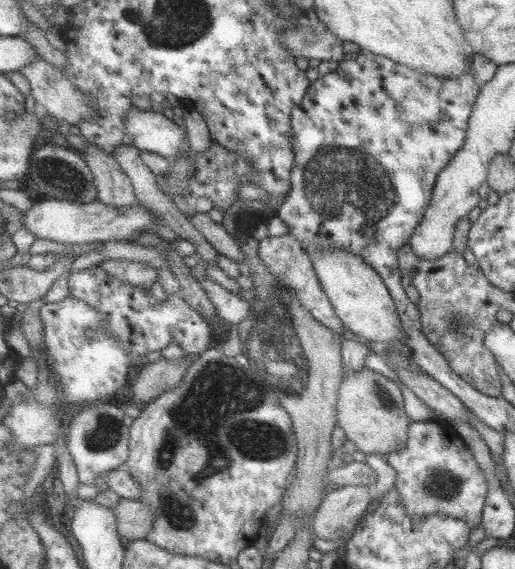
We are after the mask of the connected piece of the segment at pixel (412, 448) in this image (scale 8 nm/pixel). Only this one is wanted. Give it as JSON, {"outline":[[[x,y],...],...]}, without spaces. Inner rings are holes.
{"outline":[[[430,420],[410,421],[406,435],[406,446],[385,457],[396,471],[393,485],[406,511],[418,515],[432,515],[442,511],[450,517],[466,521],[470,530],[473,530],[481,523],[480,513],[484,507],[488,484],[467,444],[449,423],[440,424]]]}

